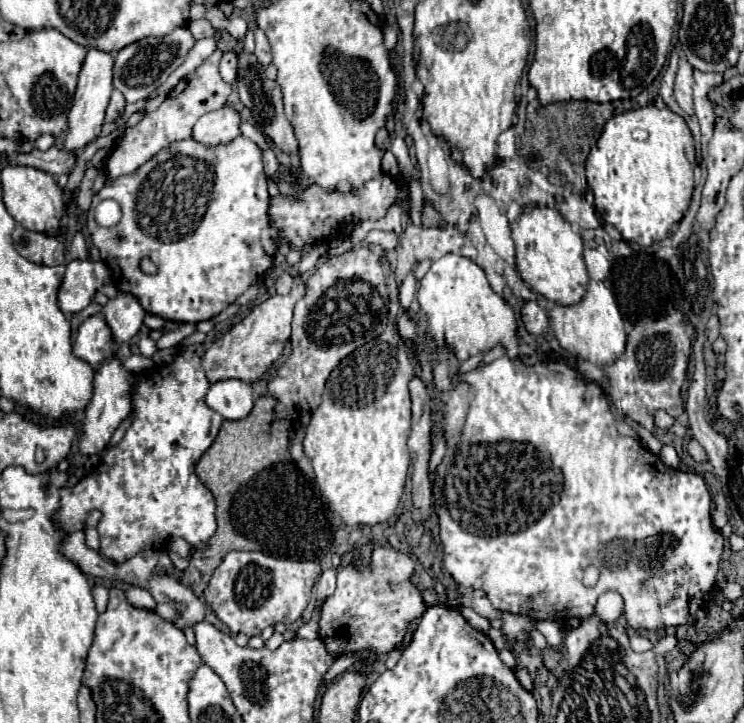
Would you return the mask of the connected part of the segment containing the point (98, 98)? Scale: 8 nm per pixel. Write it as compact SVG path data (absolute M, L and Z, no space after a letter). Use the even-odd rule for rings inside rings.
M88 48L82 70L78 74L78 88L74 94L74 104L68 114L68 132L64 140L66 150L84 148L88 142L100 136L100 126L104 122L104 112L106 112L106 106L112 94L112 66L114 66L114 54Z

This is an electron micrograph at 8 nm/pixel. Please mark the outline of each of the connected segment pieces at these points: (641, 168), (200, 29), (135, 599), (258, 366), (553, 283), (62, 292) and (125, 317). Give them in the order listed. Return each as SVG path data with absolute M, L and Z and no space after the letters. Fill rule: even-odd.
M654 104L610 118L598 138L596 150L586 158L586 178L590 191L596 196L596 210L606 224L618 228L623 240L644 248L664 240L682 220L694 190L694 140L684 118Z
M196 20L196 22L190 22L190 30L192 30L192 34L194 34L196 40L206 38L206 36L214 36L214 28L210 26L208 20Z
M131 586L126 592L126 598L137 608L153 610L157 605L152 595L143 588Z
M296 278L296 284L292 286L290 294L286 296L270 296L260 306L256 306L242 322L232 326L222 338L218 338L204 354L202 366L206 372L206 378L214 384L218 380L238 378L244 382L258 380L282 354L286 340L290 338L290 320L292 320L292 308L294 304L304 296L304 282Z
M536 206L530 214L520 214L512 224L512 238L516 244L516 270L534 292L560 306L572 306L584 298L590 276L582 256L582 238L578 232L572 232L572 226L560 212Z
M72 260L66 266L60 290L58 290L58 306L66 316L72 316L74 312L84 310L94 294L110 282L110 270L108 266L92 260Z
M118 294L116 298L108 300L108 304L104 306L104 320L112 332L114 342L126 342L130 340L138 328L142 326L144 320L144 310L140 306L140 302L130 296L130 294Z

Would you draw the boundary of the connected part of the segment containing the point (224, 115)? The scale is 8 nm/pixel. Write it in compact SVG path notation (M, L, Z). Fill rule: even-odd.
M230 106L204 114L192 130L192 138L204 146L226 144L236 136L240 136L240 114Z

